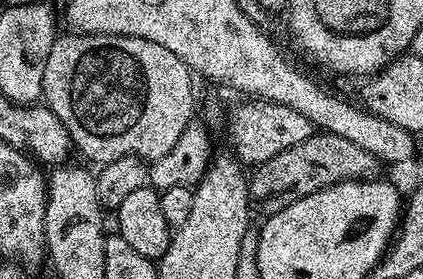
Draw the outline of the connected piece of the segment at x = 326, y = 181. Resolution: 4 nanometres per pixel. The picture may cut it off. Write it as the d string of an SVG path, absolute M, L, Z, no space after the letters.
M319 130L313 131L306 142L298 146L290 146L282 150L274 158L251 173L248 183L248 194L253 201L264 200L269 213L277 212L279 208L290 206L298 198L306 194L314 194L319 188L334 186L343 180L370 180L377 175L378 161L374 154L362 150L355 142L346 138L338 138L338 134L330 134Z

